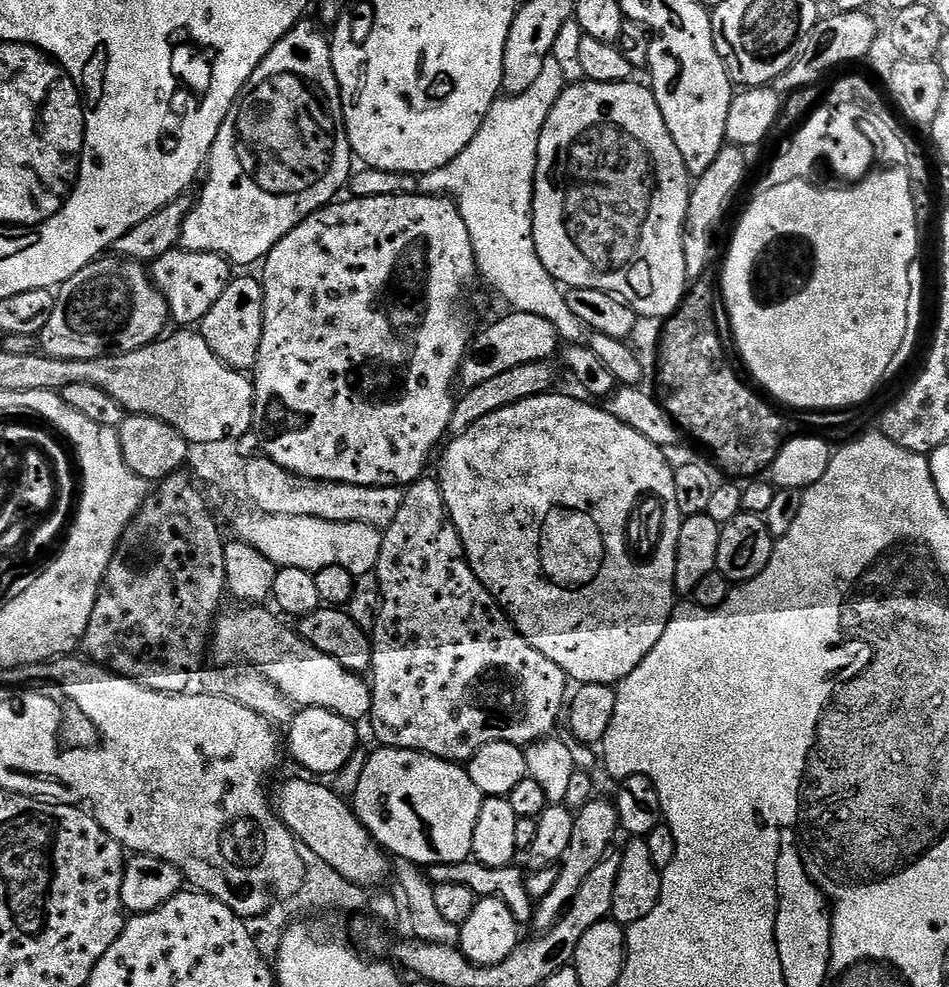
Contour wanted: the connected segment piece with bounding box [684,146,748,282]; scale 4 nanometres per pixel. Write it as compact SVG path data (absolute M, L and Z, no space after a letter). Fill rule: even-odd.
M725 146L714 158L706 174L695 177L688 194L688 209L684 223L684 253L686 254L686 274L689 281L695 282L709 271L708 259L712 256L712 235L716 227L724 220L724 215L732 208L740 187L744 184L744 175L748 172L748 160L743 151L735 146Z

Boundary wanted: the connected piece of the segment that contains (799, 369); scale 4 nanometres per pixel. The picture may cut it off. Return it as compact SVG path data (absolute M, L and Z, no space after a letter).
M884 172L884 176L868 180L868 184L856 188L856 192L812 192L812 188L804 188L804 184L788 184L788 188L782 186L776 188L776 192L768 192L764 200L747 201L748 209L732 236L728 261L724 264L722 304L728 307L728 320L745 366L773 401L781 400L799 410L852 410L855 404L866 403L879 390L884 375L904 348L908 319L912 316L912 263L920 252L920 224L916 221L916 200L912 192L912 176L904 176L904 172Z

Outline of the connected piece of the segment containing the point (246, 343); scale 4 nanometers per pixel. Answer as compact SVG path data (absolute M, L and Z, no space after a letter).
M240 276L229 280L222 298L214 302L210 314L202 318L198 331L206 338L206 346L218 354L223 364L235 372L251 373L256 366L258 346L262 342L262 322L264 321L264 285L252 276Z

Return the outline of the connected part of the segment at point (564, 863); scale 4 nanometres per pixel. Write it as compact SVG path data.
M593 798L584 808L580 809L574 822L574 835L570 837L570 846L566 850L564 859L558 865L560 873L556 876L556 881L552 884L552 889L545 894L541 900L532 909L532 922L530 925L533 933L549 932L557 924L564 911L568 909L568 904L578 894L582 882L586 882L594 866L602 862L605 856L609 855L612 839L615 838L616 832L620 828L620 819L616 813L615 803L608 804L600 798Z

